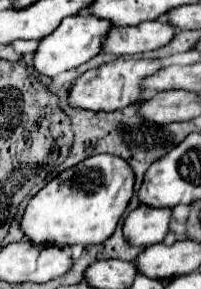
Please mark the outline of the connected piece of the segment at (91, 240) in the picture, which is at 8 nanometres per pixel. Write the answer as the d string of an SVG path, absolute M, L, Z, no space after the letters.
M93 155L77 167L65 169L27 205L21 229L39 245L97 245L111 237L135 191L135 173L125 159Z

